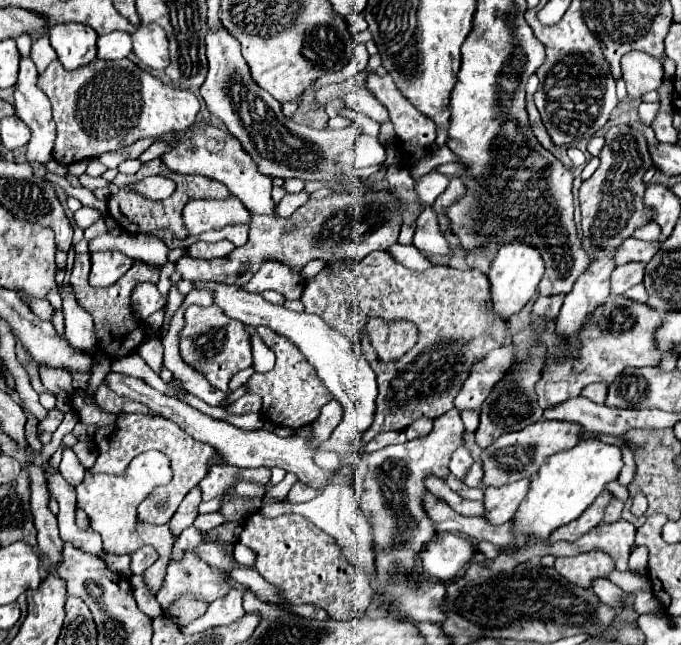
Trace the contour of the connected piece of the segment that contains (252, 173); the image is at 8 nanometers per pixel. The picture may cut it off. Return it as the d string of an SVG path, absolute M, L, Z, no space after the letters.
M202 123L198 131L194 131L194 135L188 133L166 133L162 137L150 137L150 139L142 139L126 149L108 153L98 157L100 163L104 163L108 169L116 169L122 161L126 159L136 159L140 153L144 153L154 141L164 141L170 145L168 151L162 153L162 163L174 171L174 173L182 173L182 175L204 175L210 179L216 179L220 183L224 183L228 187L228 191L232 195L236 195L248 211L252 213L264 213L264 215L272 215L274 217L274 203L270 197L272 191L272 179L258 173L258 167L254 165L254 161L250 161L248 153L242 149L242 145L238 145L238 141L234 141L234 137L230 137L226 131L220 131L218 127L210 125L210 123Z

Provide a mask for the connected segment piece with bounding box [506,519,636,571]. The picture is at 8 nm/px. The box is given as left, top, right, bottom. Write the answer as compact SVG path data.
M618 519L616 523L610 523L610 525L600 523L590 533L582 535L578 541L570 545L568 543L526 545L526 549L510 549L506 553L516 557L522 563L522 561L528 561L530 557L544 557L544 555L562 557L562 555L578 555L586 549L606 549L606 553L614 557L616 569L626 571L624 567L628 567L628 555L634 543L634 535L636 535L636 527L624 519Z

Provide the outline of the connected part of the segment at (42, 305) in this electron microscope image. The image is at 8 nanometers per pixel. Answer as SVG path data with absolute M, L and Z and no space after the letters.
M46 299L46 301L30 301L30 305L28 305L38 317L42 317L42 319L46 319L46 321L50 321L52 319L52 305L50 305L50 301Z

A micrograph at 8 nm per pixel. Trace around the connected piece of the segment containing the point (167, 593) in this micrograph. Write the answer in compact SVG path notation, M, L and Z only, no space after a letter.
M190 551L182 561L168 565L166 585L156 599L162 609L168 609L168 605L182 593L194 593L198 599L212 603L218 597L224 597L228 591L228 573L220 567L208 565L200 559L200 555Z

